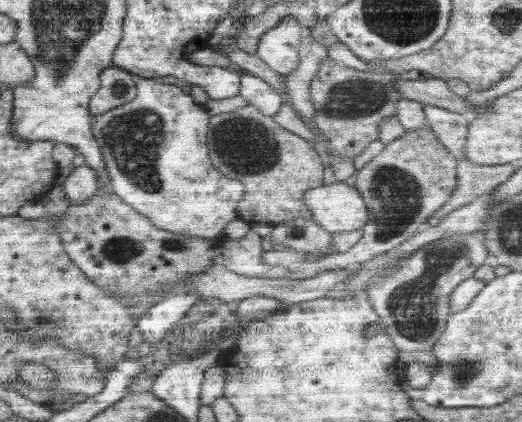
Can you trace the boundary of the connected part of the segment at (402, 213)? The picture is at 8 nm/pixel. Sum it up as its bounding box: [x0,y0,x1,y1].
[292,125,457,279]

